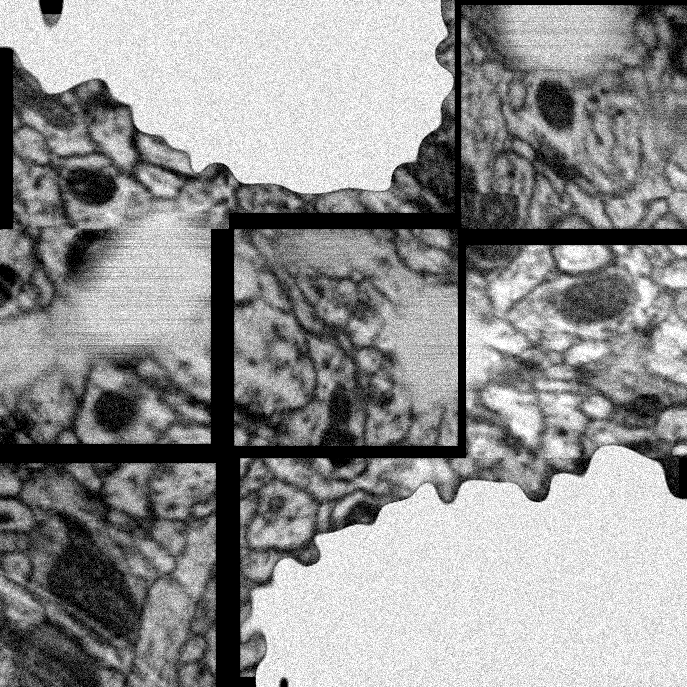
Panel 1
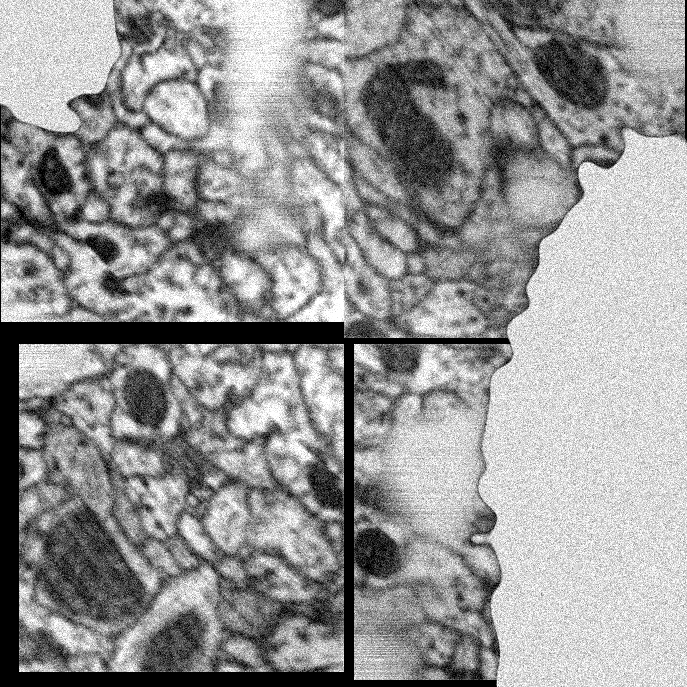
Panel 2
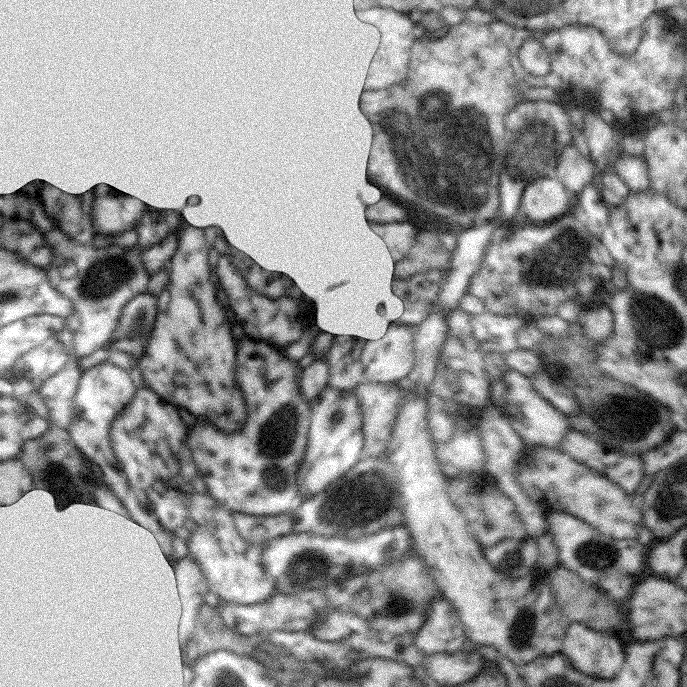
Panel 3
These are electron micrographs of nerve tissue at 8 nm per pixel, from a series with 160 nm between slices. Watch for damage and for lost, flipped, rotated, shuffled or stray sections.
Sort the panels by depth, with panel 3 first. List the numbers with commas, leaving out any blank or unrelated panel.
3, 1, 2

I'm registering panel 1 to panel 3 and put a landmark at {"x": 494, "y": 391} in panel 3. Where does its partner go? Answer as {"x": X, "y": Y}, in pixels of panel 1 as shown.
{"x": 526, "y": 412}

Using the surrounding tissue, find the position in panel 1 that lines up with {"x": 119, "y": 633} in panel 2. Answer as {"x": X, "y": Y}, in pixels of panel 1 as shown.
{"x": 119, "y": 648}

